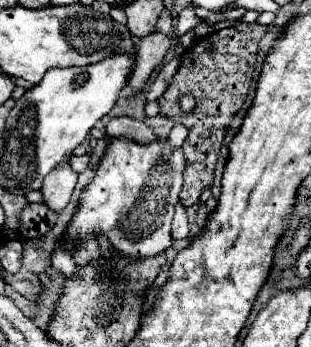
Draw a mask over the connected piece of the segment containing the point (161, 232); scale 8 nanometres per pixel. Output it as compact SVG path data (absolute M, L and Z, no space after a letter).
M123 137L111 139L105 157L101 159L93 181L81 191L79 205L65 229L65 233L59 237L59 243L73 255L79 247L79 243L87 241L89 235L103 233L109 243L123 253L127 259L147 259L163 253L171 247L171 221L175 213L175 205L179 203L179 193L183 185L183 151L171 149L165 139L157 139L151 145L139 145Z

